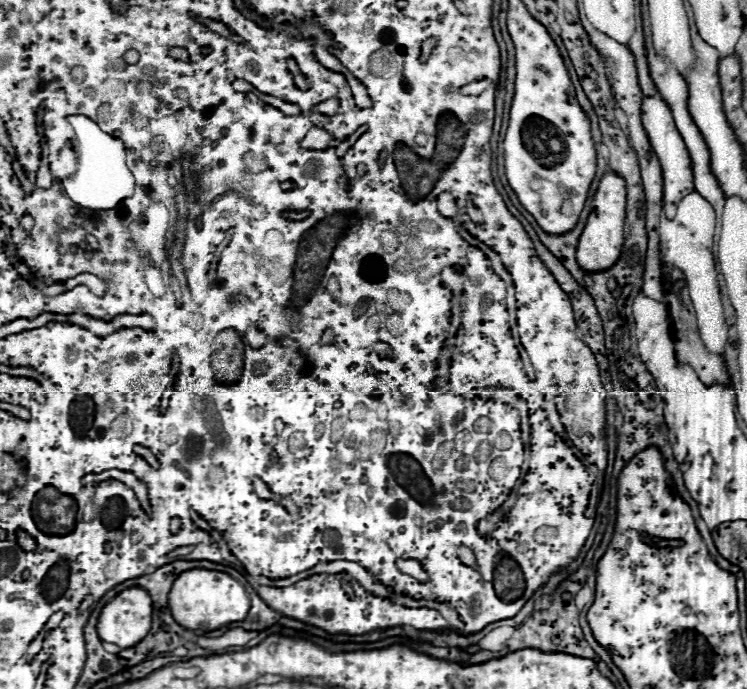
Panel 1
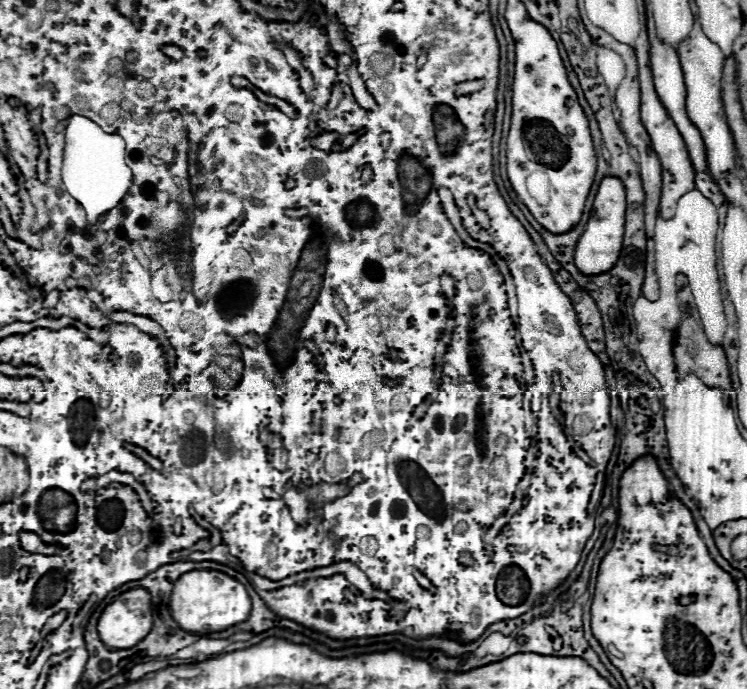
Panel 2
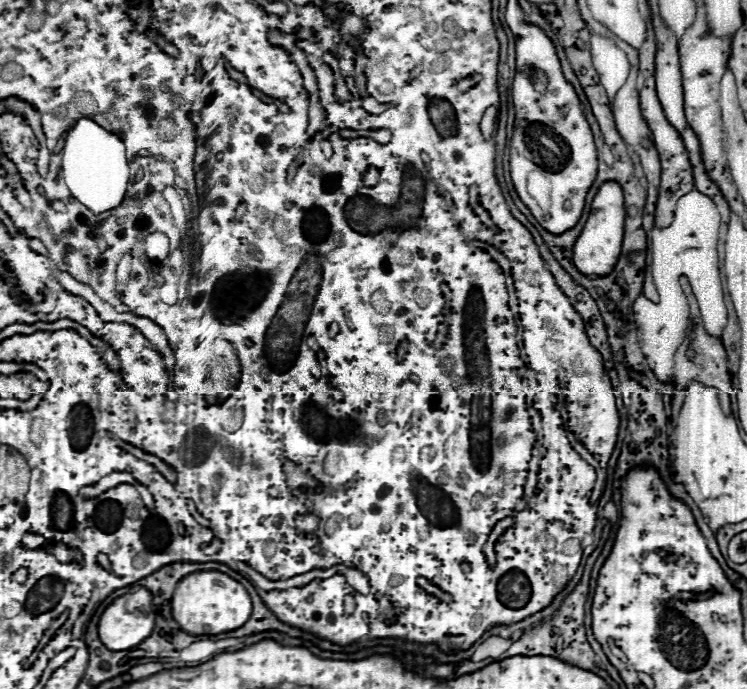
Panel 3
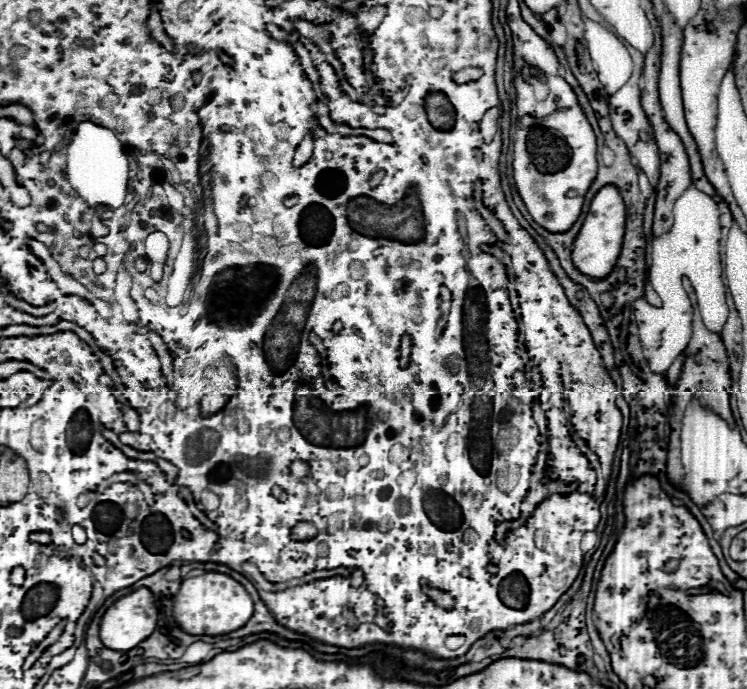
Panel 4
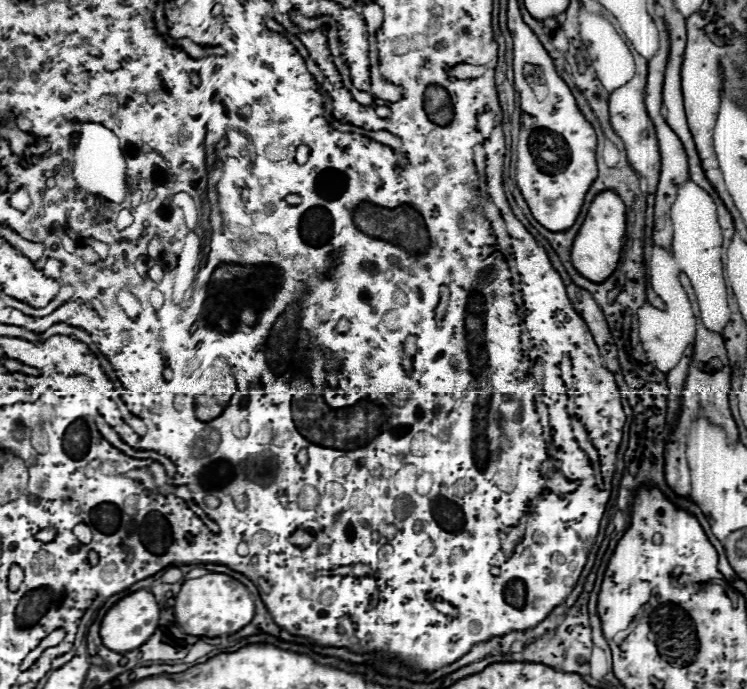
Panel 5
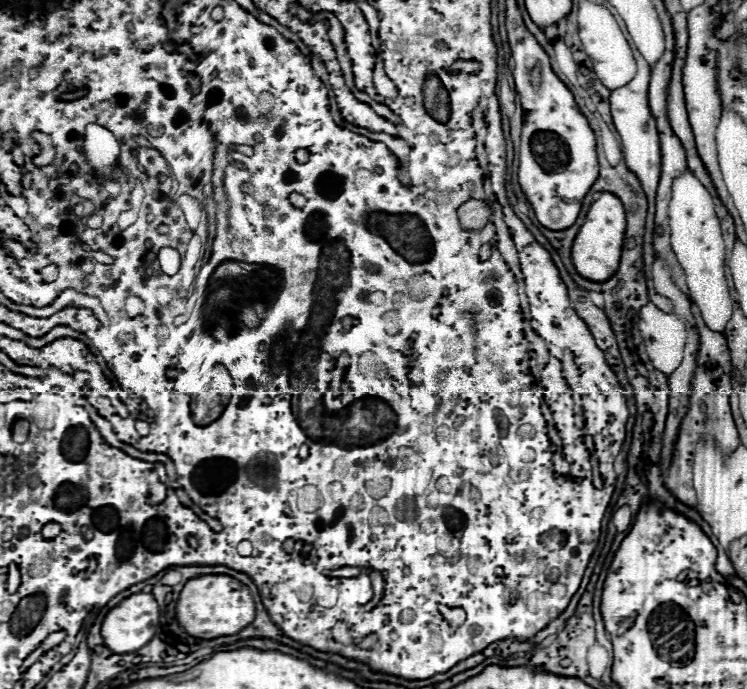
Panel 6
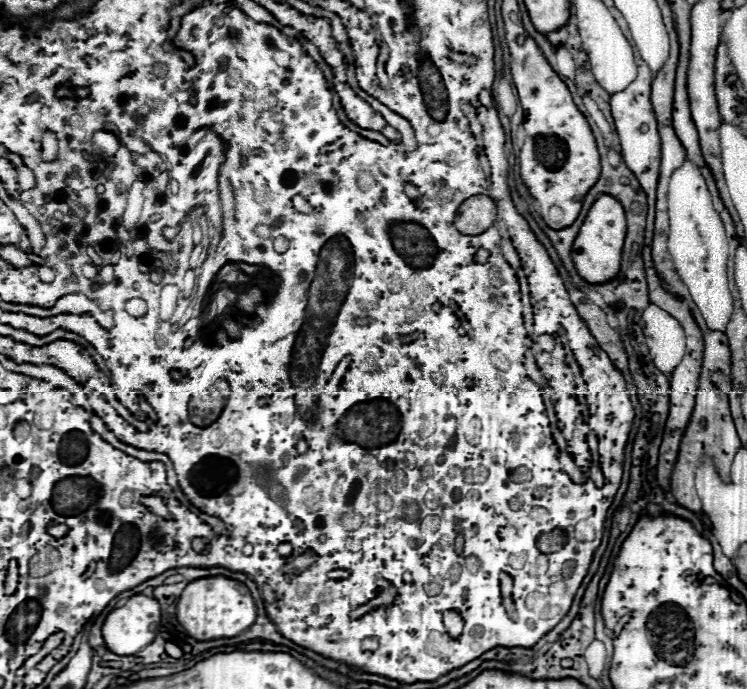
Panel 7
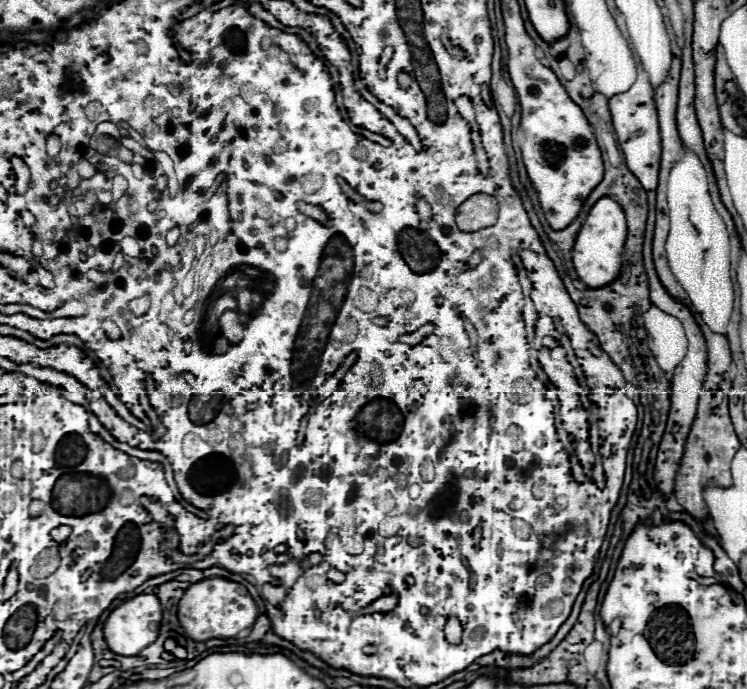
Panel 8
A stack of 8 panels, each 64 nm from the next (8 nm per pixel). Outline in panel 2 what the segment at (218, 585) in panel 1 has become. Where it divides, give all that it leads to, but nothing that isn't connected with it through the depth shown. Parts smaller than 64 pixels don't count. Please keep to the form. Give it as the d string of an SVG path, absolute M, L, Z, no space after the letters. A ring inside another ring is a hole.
M192 570L182 574L172 590L170 596L170 612L172 618L180 624L182 630L186 632L196 632L196 634L210 634L210 632L222 632L228 630L248 618L252 604L250 596L238 580L224 572L208 572L208 570Z

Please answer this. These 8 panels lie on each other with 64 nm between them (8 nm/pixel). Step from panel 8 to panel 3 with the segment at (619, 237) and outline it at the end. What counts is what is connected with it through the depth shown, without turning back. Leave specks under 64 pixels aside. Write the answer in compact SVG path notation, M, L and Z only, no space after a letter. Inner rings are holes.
M604 182L598 190L598 194L592 200L590 216L584 224L584 230L580 232L576 244L574 244L574 266L582 274L596 274L604 276L604 272L610 272L620 256L622 238L624 238L624 218L626 218L626 206L622 188L616 182Z

